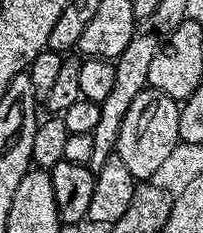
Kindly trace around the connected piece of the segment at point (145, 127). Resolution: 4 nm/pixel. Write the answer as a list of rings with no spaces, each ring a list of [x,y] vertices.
[[[147,87],[132,99],[132,104],[128,106],[128,115],[124,115],[124,123],[120,123],[120,135],[116,146],[116,155],[124,159],[124,167],[132,171],[136,179],[154,179],[158,172],[166,165],[166,160],[174,153],[174,148],[179,148],[180,142],[180,105],[173,101],[168,95],[160,91]]]

